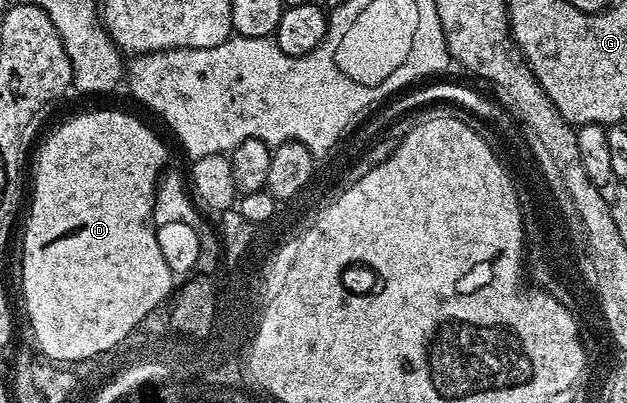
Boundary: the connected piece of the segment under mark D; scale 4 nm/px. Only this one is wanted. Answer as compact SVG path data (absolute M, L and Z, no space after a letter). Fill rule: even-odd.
M93 110L65 122L45 143L37 154L37 175L33 178L33 203L29 206L29 219L25 222L25 243L21 246L21 290L25 293L25 310L37 337L36 349L46 351L55 358L75 358L102 350L108 355L128 333L132 332L155 307L170 297L175 286L175 276L163 260L159 248L157 227L154 221L154 203L158 198L159 179L166 169L165 146L153 130L148 130L137 118L121 110Z

